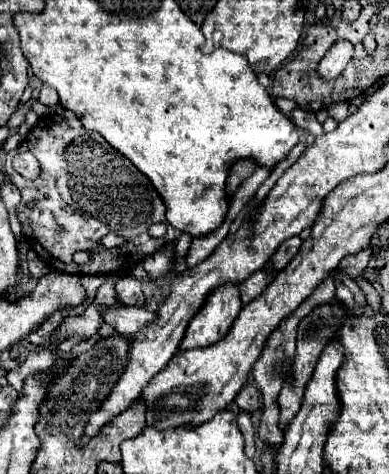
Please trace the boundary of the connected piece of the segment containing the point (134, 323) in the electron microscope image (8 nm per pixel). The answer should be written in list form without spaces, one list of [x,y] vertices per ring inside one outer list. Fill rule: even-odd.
[[[106,308],[102,310],[102,320],[106,324],[110,324],[120,336],[128,336],[132,338],[132,334],[136,334],[138,330],[146,328],[148,324],[152,324],[156,318],[154,312],[148,312],[146,308]]]

